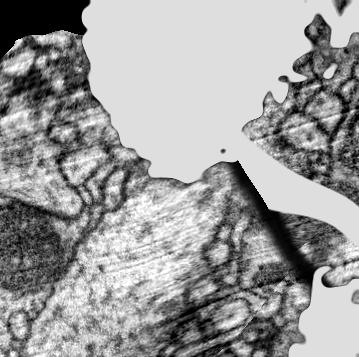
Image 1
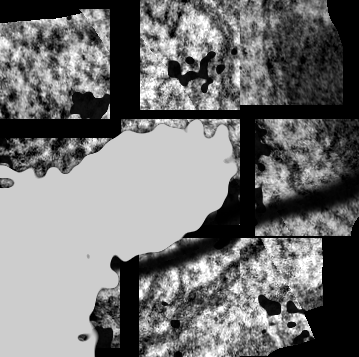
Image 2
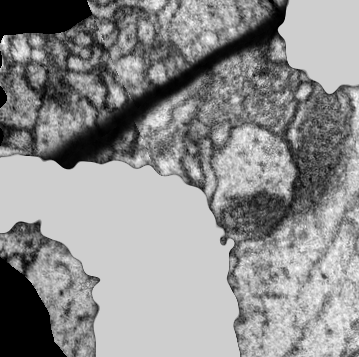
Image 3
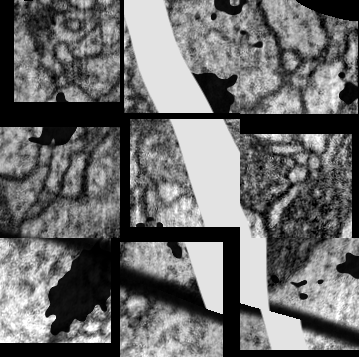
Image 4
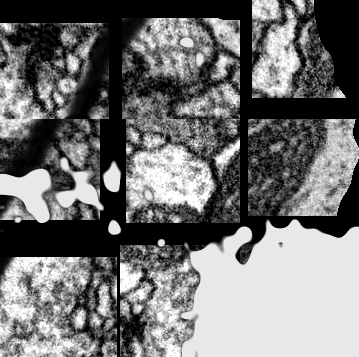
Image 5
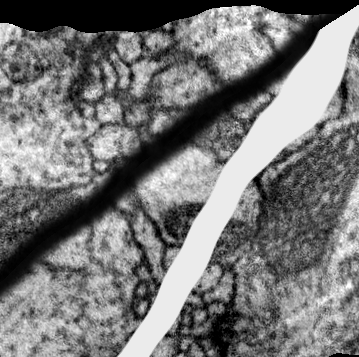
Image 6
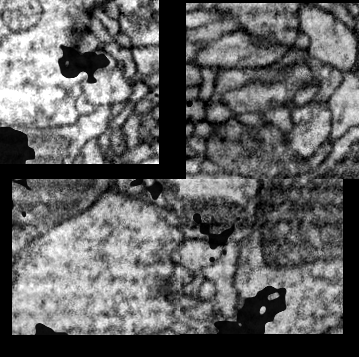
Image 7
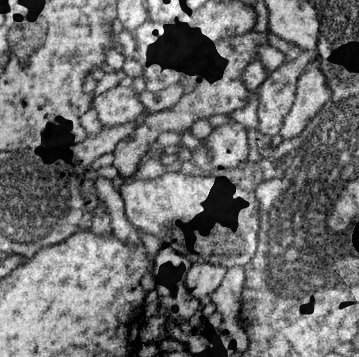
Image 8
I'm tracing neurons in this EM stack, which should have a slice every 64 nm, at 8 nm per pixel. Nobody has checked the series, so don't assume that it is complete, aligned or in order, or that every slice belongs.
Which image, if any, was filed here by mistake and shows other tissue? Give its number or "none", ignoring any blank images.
2

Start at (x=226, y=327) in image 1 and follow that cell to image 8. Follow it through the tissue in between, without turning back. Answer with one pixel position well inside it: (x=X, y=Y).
(x=205, y=278)

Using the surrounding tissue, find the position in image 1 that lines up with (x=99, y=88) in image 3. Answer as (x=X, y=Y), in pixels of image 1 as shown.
(x=73, y=88)

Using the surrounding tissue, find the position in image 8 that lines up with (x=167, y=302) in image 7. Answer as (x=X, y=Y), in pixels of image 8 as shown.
(x=143, y=329)

